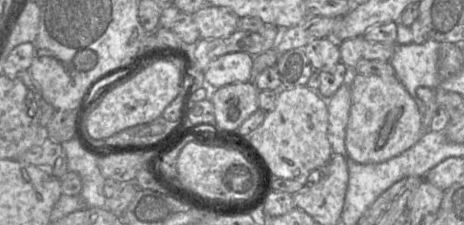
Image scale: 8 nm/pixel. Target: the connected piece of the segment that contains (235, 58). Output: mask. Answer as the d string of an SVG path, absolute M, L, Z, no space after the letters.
M246 52L227 53L212 61L204 72L206 85L211 90L250 81L253 58Z

